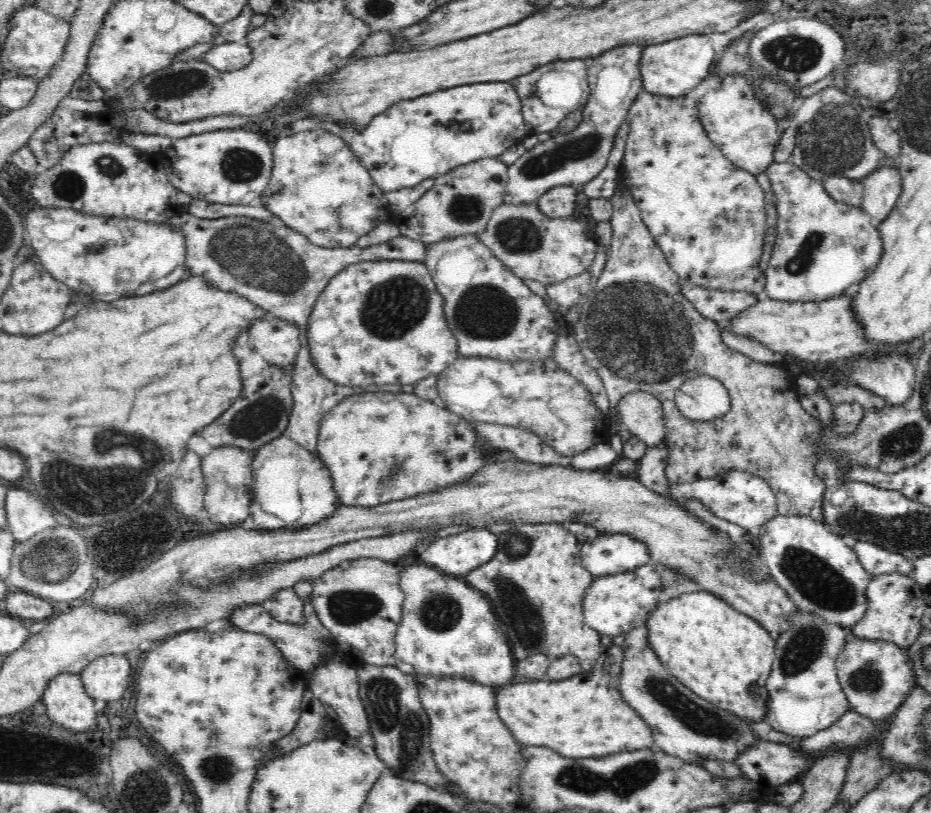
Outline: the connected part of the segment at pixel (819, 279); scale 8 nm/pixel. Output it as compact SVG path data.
M790 160L770 164L765 170L777 200L778 234L765 271L764 291L768 299L789 300L791 303L822 301L851 292L855 286L874 272L883 253L879 230L861 207L835 201L821 181L810 178Z

